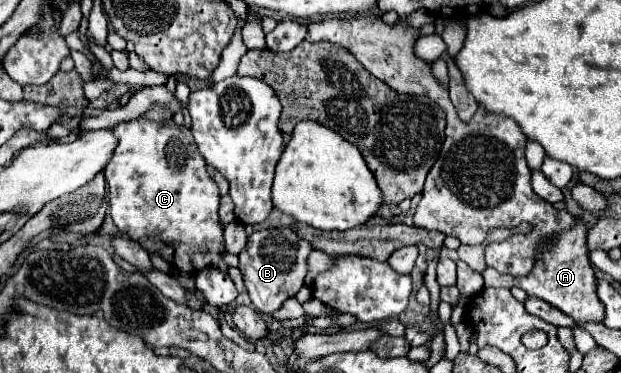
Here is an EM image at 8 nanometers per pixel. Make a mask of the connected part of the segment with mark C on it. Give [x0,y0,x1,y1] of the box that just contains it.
[105,117,229,275]

